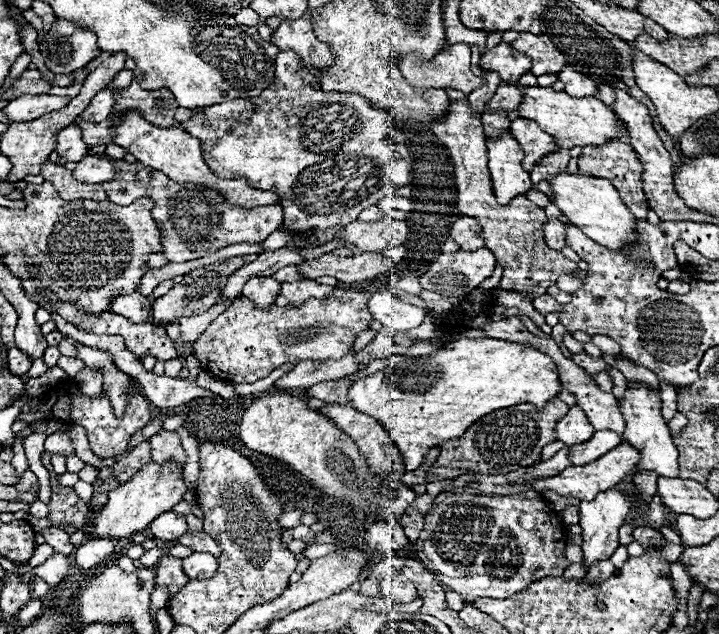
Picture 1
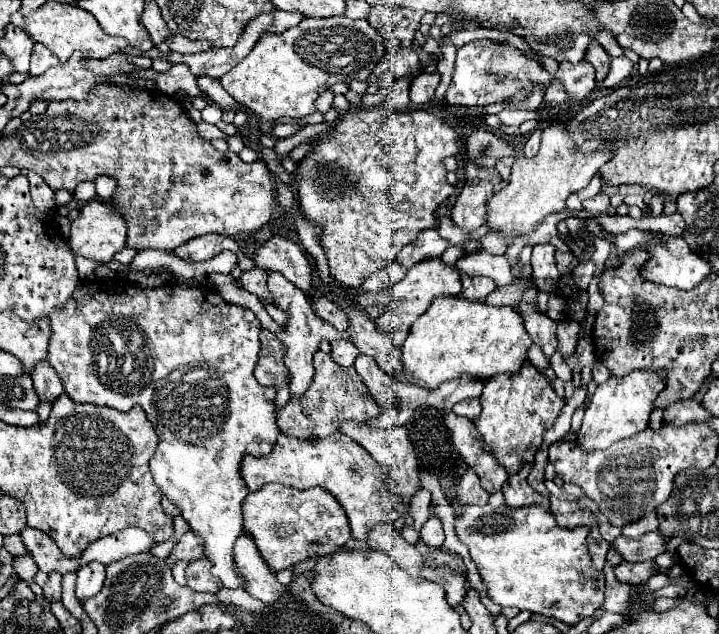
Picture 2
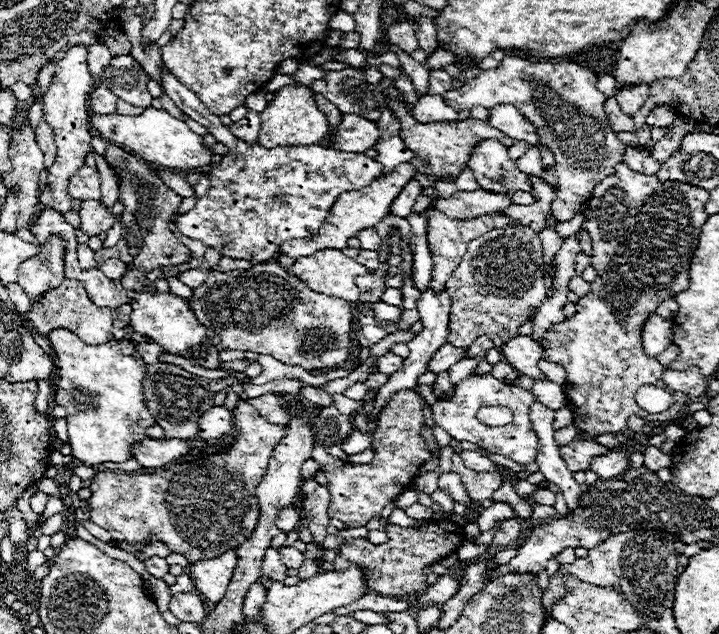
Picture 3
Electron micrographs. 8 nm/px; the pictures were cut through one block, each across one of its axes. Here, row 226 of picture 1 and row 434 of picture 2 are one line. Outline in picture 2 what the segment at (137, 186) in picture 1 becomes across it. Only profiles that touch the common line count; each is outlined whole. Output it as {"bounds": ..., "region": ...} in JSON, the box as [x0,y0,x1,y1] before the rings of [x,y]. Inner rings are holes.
{"bounds":[48,280,280,588],"region":[[[94,280],[94,282],[78,284],[74,294],[68,298],[66,306],[62,310],[56,310],[54,314],[50,314],[50,322],[52,322],[52,338],[48,344],[48,362],[52,364],[52,368],[58,372],[60,380],[64,382],[66,394],[74,402],[80,402],[80,404],[90,402],[90,404],[100,404],[100,406],[110,406],[116,410],[130,410],[136,404],[140,404],[144,408],[148,420],[152,422],[152,426],[160,438],[158,448],[150,460],[150,472],[152,472],[154,482],[176,506],[182,508],[184,520],[204,540],[206,558],[210,558],[214,562],[212,574],[218,576],[226,588],[242,588],[242,580],[236,576],[234,560],[232,560],[232,548],[242,530],[242,500],[250,492],[250,490],[246,490],[246,484],[242,482],[240,462],[246,454],[252,454],[256,458],[270,454],[272,446],[276,444],[276,438],[280,434],[280,428],[278,428],[276,416],[274,416],[276,388],[260,386],[258,380],[254,378],[254,366],[256,366],[258,354],[260,354],[260,340],[258,340],[260,322],[256,320],[252,310],[226,302],[214,288],[208,288],[208,286],[174,284],[174,286],[158,286],[158,288],[140,288],[138,284],[132,284],[126,280],[112,280],[112,282]]]}

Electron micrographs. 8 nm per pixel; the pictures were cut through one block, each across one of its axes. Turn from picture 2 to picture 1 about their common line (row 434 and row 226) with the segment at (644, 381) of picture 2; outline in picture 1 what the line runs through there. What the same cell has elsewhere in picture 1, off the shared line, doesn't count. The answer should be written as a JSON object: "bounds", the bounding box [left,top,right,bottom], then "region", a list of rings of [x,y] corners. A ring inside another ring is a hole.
{"bounds":[550,172,636,250],"region":[[[558,172],[550,180],[550,186],[552,186],[552,204],[556,204],[562,210],[562,214],[570,220],[570,224],[578,226],[594,242],[610,250],[618,250],[636,238],[636,230],[634,230],[636,218],[628,212],[616,188],[608,180],[588,174],[578,174],[578,172],[576,174]]]}

